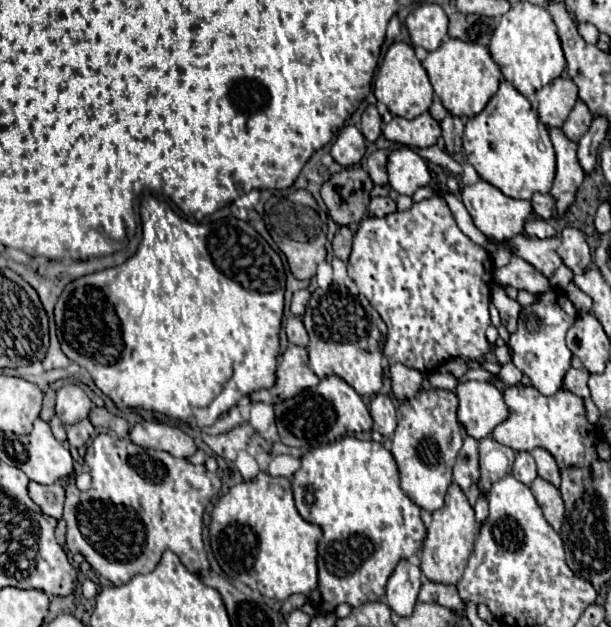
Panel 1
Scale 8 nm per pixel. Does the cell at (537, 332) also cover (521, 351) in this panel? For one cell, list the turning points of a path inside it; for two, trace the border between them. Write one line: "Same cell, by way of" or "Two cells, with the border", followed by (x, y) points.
Same cell, by way of (531, 343)

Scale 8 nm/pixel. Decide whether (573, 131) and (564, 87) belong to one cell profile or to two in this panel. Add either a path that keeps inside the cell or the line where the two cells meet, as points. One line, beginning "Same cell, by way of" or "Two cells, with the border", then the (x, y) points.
Two cells, with the border (562, 129), (564, 122), (568, 119), (570, 112), (572, 112), (574, 106), (576, 105), (576, 102), (579, 99)

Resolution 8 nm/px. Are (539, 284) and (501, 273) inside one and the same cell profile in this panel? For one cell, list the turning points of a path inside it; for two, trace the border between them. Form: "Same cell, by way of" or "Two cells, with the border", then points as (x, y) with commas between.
Same cell, by way of (523, 283)

